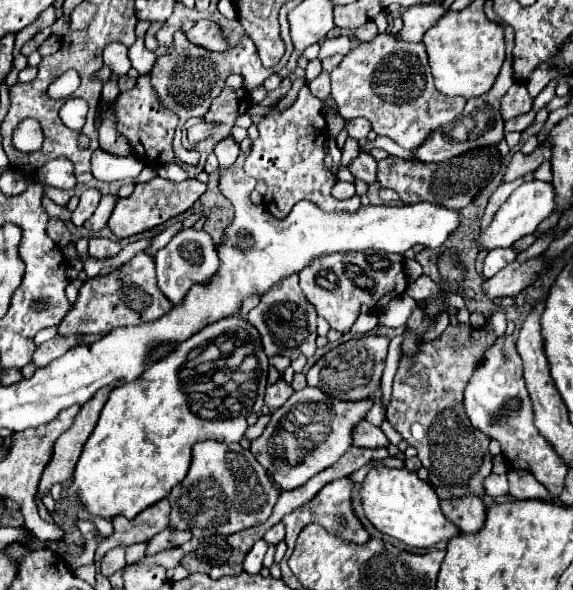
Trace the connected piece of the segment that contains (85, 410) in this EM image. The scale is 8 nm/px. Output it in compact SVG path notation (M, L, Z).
M102 388L102 392L98 392L98 396L94 396L94 400L90 400L90 404L82 404L78 418L74 418L74 424L70 430L66 430L66 434L62 434L56 444L54 444L54 454L52 460L48 462L40 486L38 486L38 498L42 496L42 492L48 492L52 488L52 484L66 484L72 480L74 474L74 466L82 454L82 446L86 444L88 436L92 434L100 410L104 408L108 394L112 392L112 388Z

